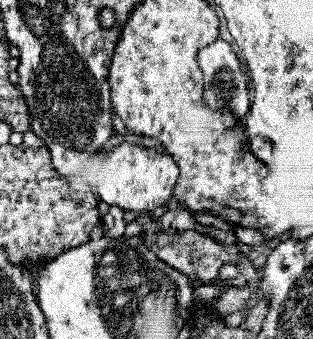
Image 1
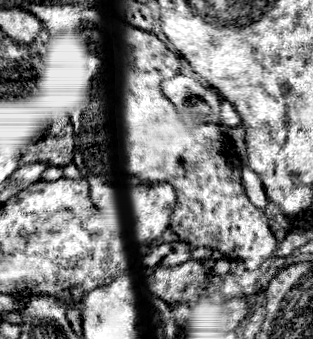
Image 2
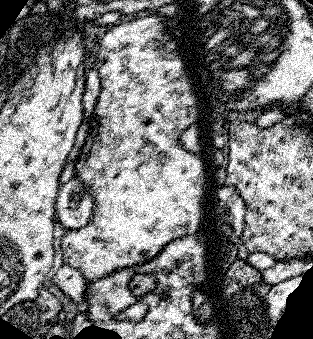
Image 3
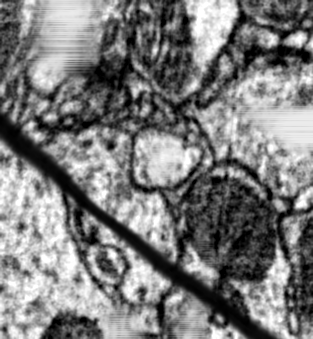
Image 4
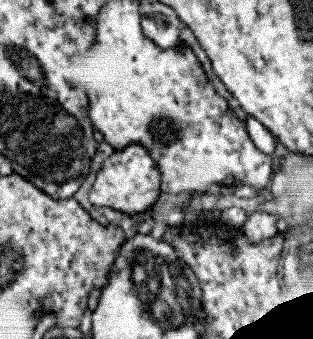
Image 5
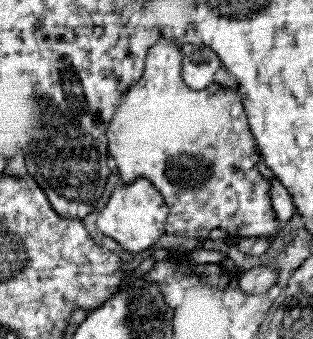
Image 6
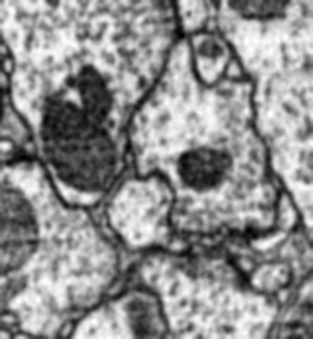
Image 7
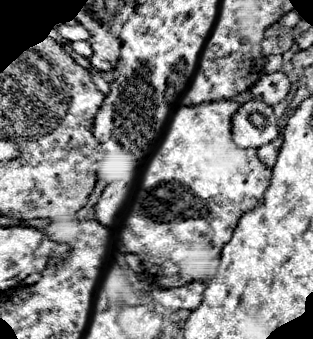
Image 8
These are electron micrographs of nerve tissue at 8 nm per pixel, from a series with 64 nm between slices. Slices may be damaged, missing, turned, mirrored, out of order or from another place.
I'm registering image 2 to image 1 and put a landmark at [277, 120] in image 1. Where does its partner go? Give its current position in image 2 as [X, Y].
[272, 156]

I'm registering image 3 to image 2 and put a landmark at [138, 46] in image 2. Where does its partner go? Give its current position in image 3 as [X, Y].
[81, 259]

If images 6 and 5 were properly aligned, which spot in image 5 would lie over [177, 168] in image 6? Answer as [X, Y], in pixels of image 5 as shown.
[162, 130]

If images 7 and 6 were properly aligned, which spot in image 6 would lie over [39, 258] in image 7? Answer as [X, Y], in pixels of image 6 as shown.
[36, 272]

